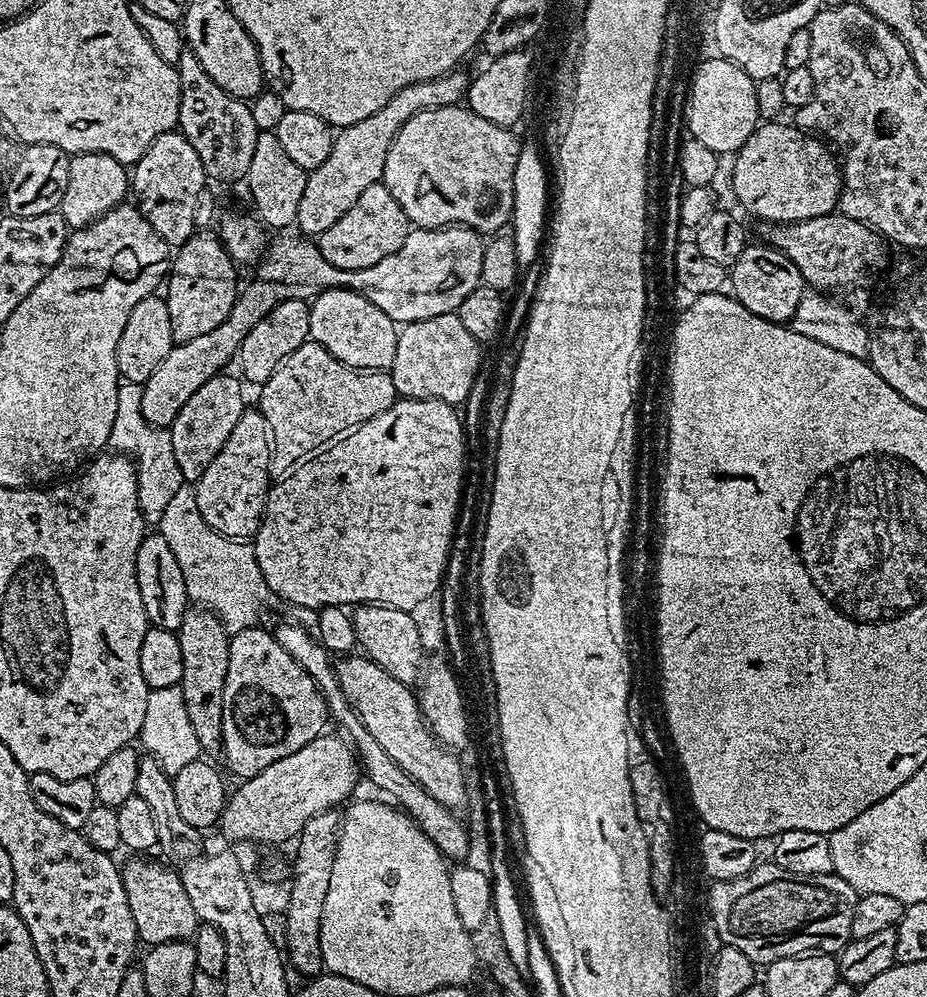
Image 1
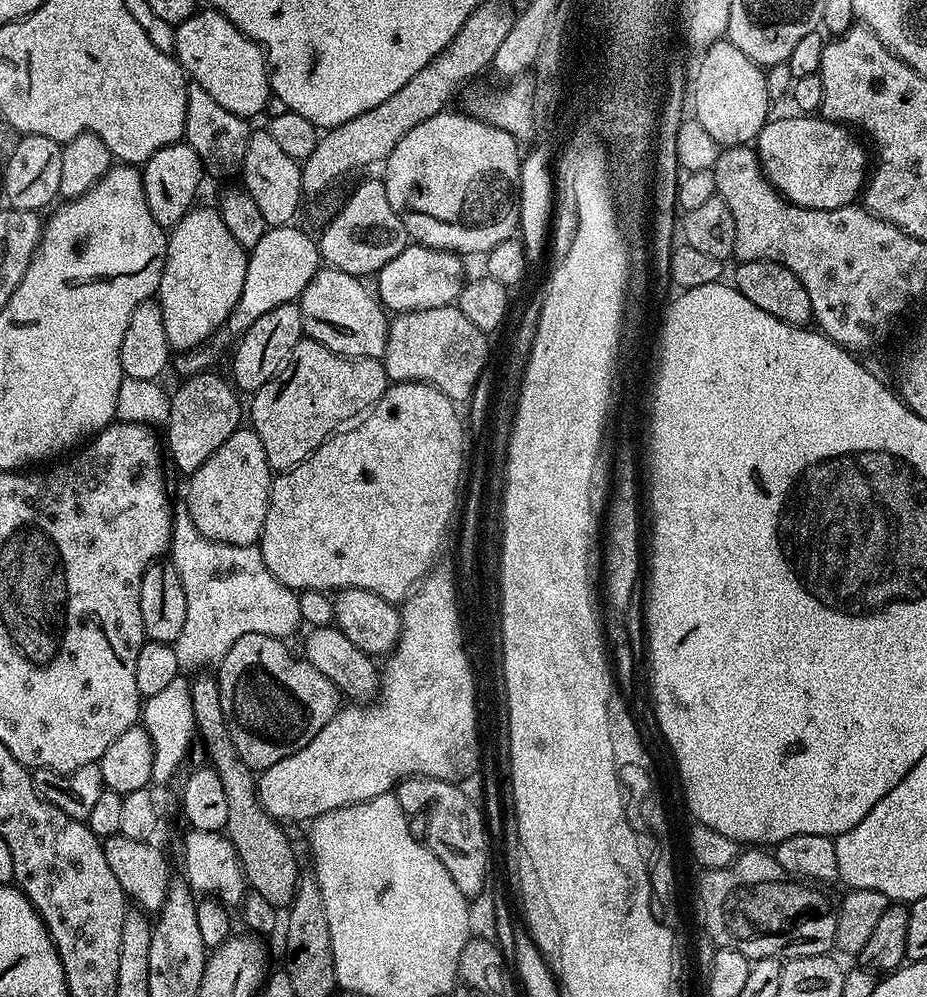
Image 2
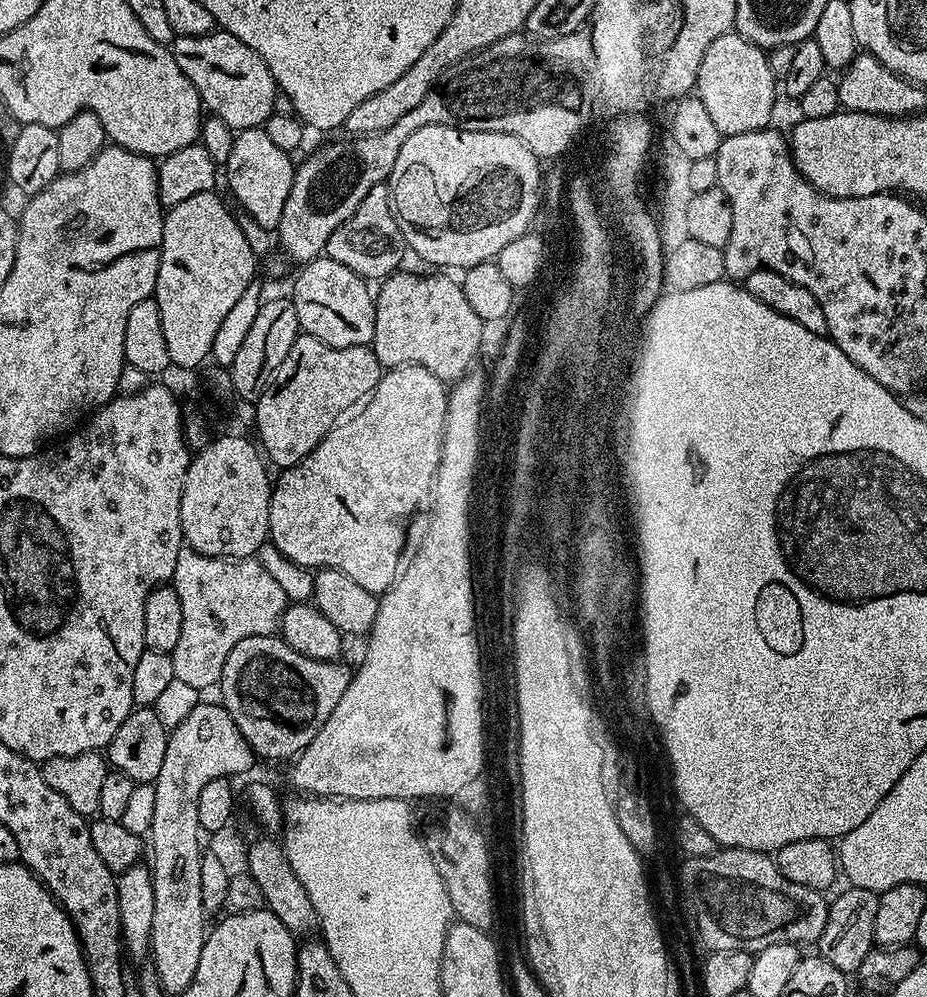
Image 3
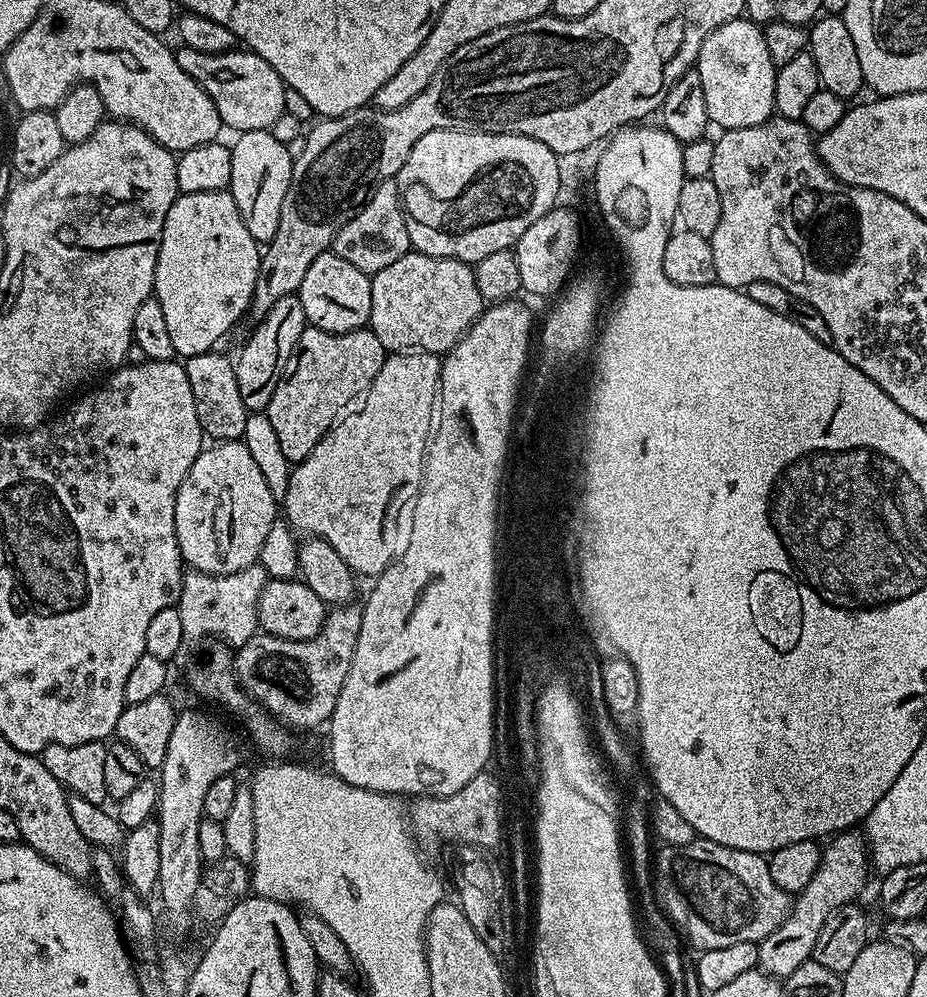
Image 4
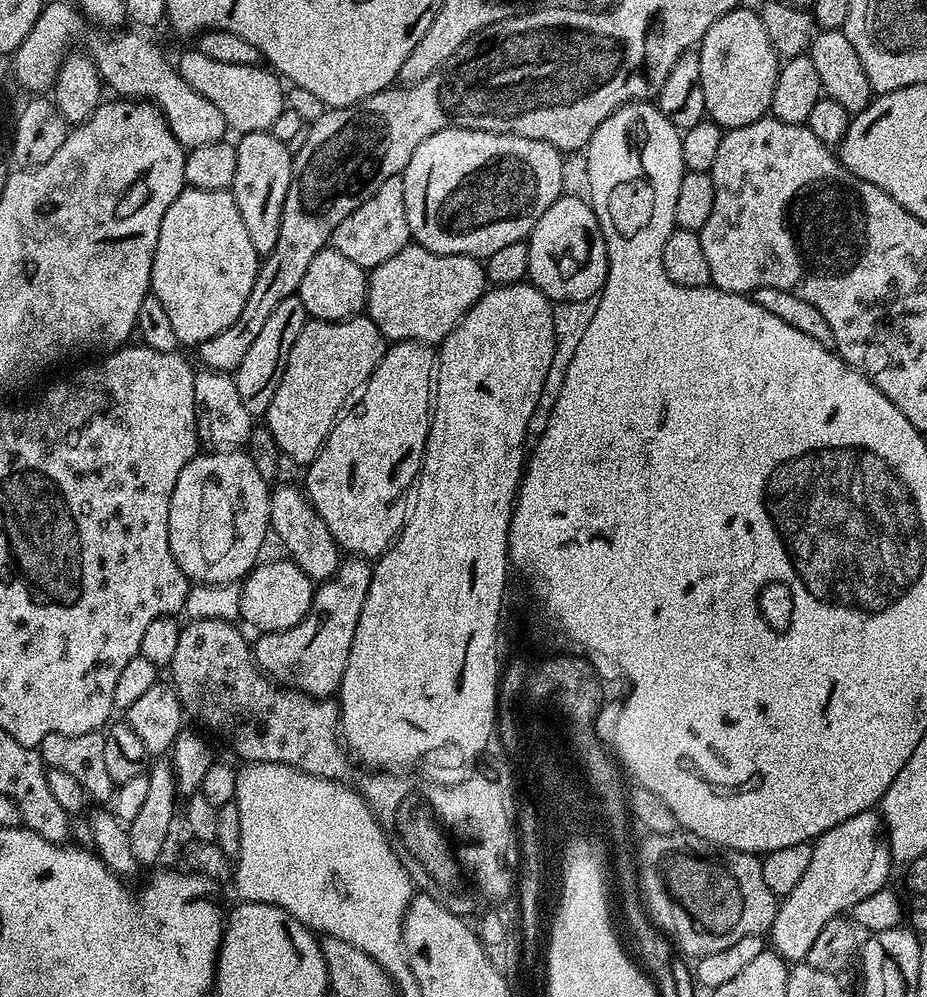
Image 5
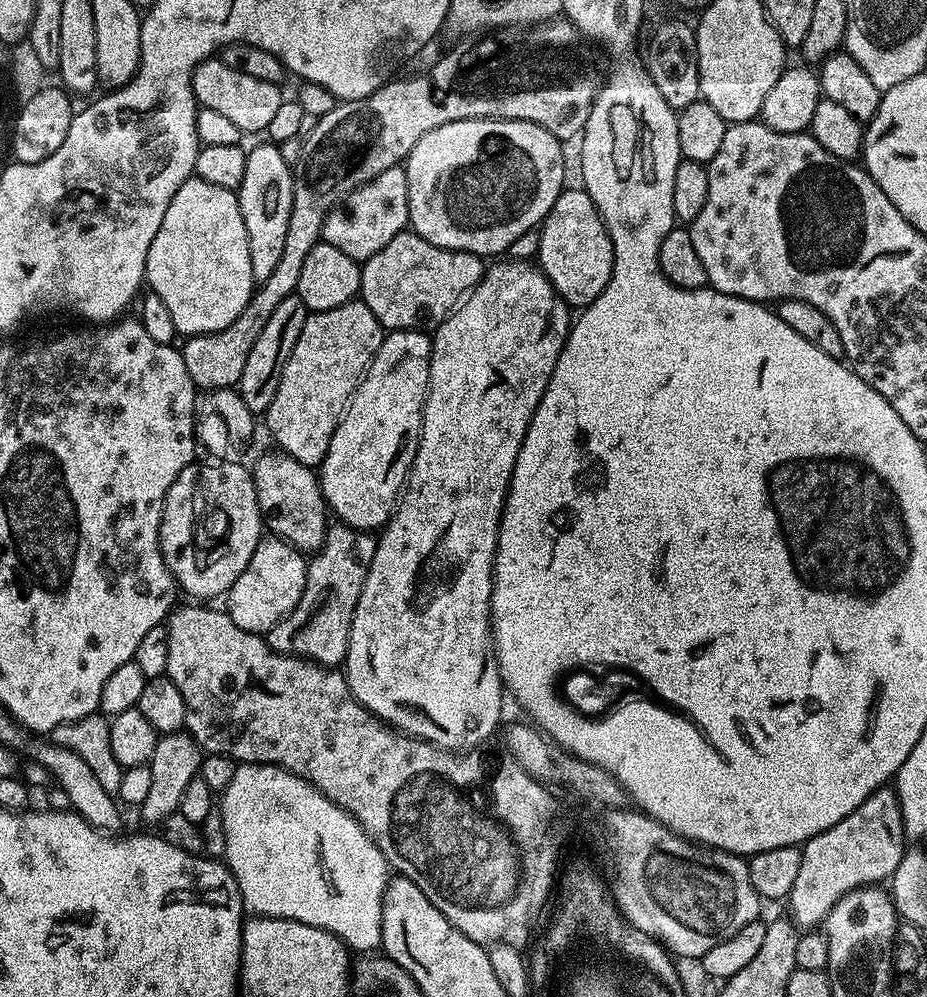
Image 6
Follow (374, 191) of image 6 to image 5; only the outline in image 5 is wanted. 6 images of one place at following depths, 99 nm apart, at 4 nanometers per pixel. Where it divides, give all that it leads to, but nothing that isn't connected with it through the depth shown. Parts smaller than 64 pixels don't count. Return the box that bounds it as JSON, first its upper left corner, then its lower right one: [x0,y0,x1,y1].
[331,175,412,270]

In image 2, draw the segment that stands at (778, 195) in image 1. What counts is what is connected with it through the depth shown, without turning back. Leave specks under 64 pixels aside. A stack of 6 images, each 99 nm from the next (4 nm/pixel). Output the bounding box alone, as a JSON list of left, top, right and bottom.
[755,114,866,210]

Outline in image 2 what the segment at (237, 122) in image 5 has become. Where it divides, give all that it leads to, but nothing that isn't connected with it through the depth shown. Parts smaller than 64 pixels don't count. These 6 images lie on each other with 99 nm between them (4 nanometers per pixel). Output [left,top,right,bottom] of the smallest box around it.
[174,7,270,118]

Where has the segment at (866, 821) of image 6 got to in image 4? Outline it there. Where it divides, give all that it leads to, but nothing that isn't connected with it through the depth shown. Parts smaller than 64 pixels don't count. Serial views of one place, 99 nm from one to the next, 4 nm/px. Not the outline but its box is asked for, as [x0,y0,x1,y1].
[759,830,870,978]

